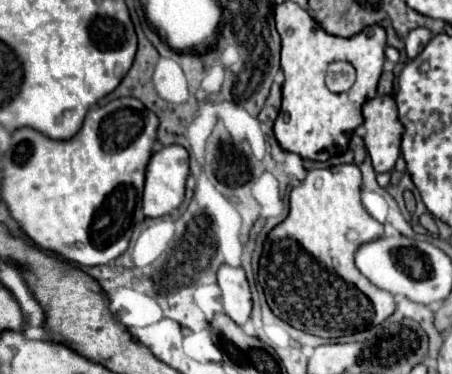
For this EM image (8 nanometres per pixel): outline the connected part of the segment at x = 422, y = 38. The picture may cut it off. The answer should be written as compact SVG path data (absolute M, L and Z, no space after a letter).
M416 28L416 30L410 30L408 34L406 34L406 54L408 54L408 58L412 60L412 58L416 58L418 54L420 54L420 50L430 42L430 38L432 38L432 32L428 30L428 28Z

